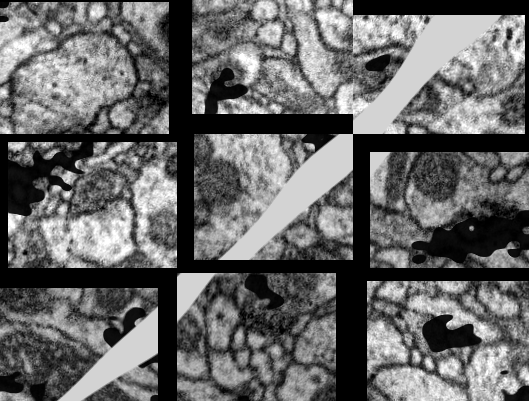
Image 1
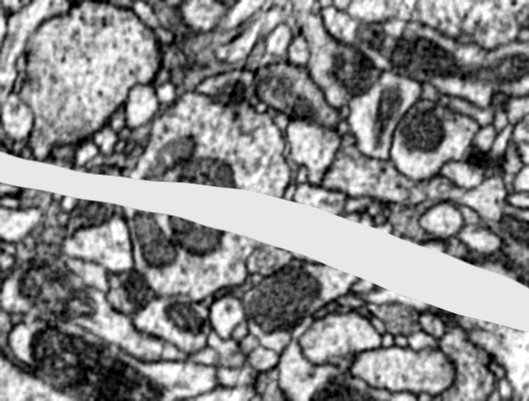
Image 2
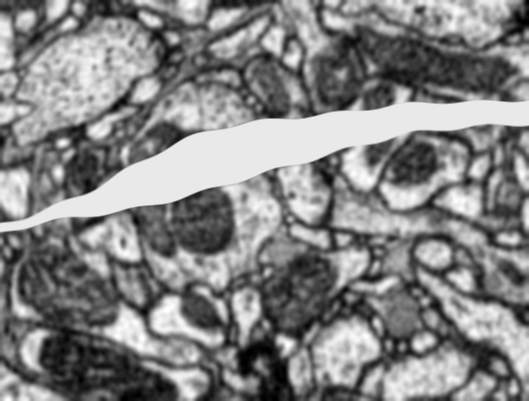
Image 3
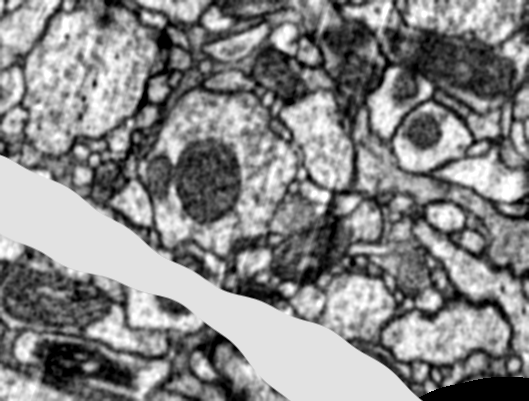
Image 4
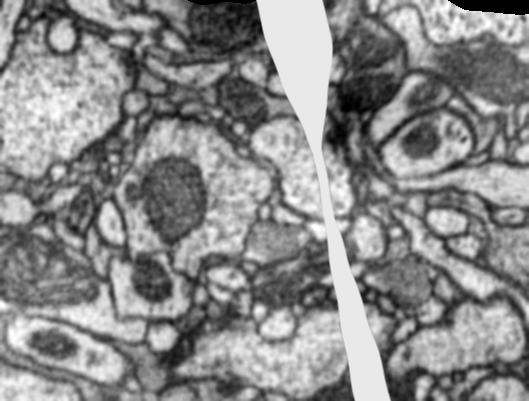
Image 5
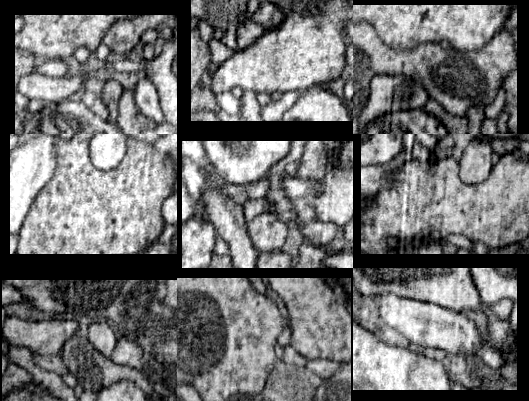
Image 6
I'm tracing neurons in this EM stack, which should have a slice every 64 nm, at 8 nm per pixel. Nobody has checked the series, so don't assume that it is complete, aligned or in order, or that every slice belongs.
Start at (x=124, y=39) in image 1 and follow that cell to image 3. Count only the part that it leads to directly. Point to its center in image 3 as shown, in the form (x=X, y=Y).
(x=152, y=21)

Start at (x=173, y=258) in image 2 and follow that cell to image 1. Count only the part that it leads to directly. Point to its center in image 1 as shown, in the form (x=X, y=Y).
(x=223, y=167)

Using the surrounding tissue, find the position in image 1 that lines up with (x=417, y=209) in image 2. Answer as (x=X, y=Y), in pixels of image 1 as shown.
(x=432, y=263)

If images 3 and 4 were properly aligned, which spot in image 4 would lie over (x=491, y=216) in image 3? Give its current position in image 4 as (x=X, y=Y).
(x=499, y=191)

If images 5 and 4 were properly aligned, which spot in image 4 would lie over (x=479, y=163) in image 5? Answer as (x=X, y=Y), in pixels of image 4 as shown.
(x=474, y=156)

